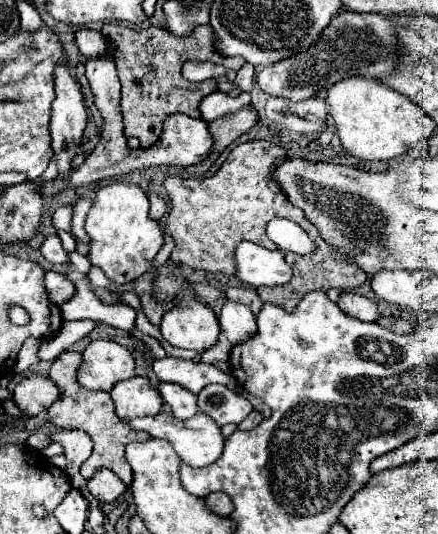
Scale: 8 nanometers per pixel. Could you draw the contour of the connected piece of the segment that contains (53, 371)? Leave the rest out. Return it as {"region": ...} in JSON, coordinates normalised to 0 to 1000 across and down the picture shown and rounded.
{"region":[[[139,661],[116,691],[112,691],[112,706],[130,717],[139,740],[135,740],[135,751],[126,751],[107,773],[112,773],[112,788],[126,796],[126,800],[153,800],[153,803],[189,803],[208,815],[212,822],[212,845],[208,854],[185,871],[185,890],[194,897],[208,897],[217,890],[217,882],[226,875],[244,875],[253,878],[285,908],[299,908],[304,901],[304,886],[299,886],[299,875],[295,867],[285,863],[285,837],[304,826],[336,826],[345,822],[340,811],[326,811],[326,807],[313,807],[313,803],[299,803],[299,796],[290,796],[281,785],[267,781],[263,773],[263,762],[258,762],[258,751],[253,751],[253,740],[249,736],[235,736],[235,732],[203,732],[194,728],[189,721],[180,721],[171,713],[171,699],[185,684],[185,661]]]}

